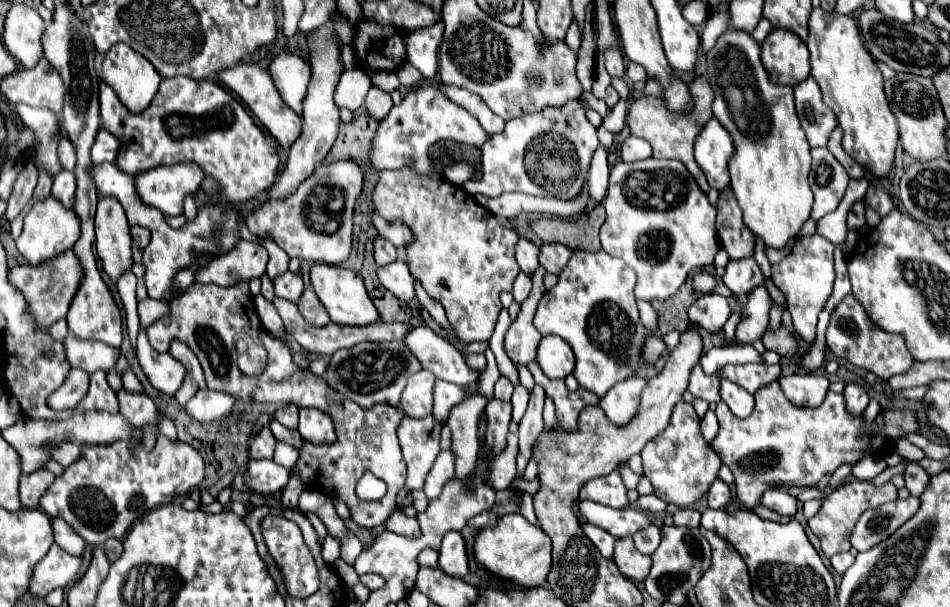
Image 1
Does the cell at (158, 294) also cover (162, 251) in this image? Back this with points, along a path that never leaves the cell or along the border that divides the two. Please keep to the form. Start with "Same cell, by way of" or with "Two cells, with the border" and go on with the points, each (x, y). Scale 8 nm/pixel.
Same cell, by way of (162, 272)

